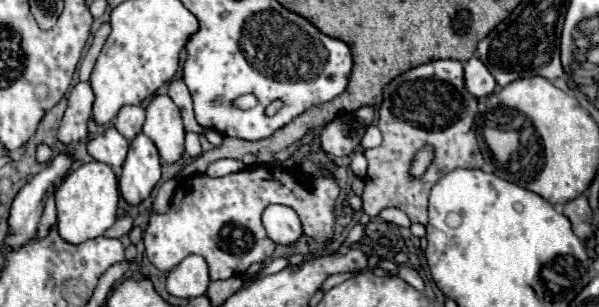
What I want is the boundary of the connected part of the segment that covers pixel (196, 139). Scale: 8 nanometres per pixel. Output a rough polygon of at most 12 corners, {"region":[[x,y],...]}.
{"region":[[186,134],[186,154],[196,158],[202,154],[200,136]]}

